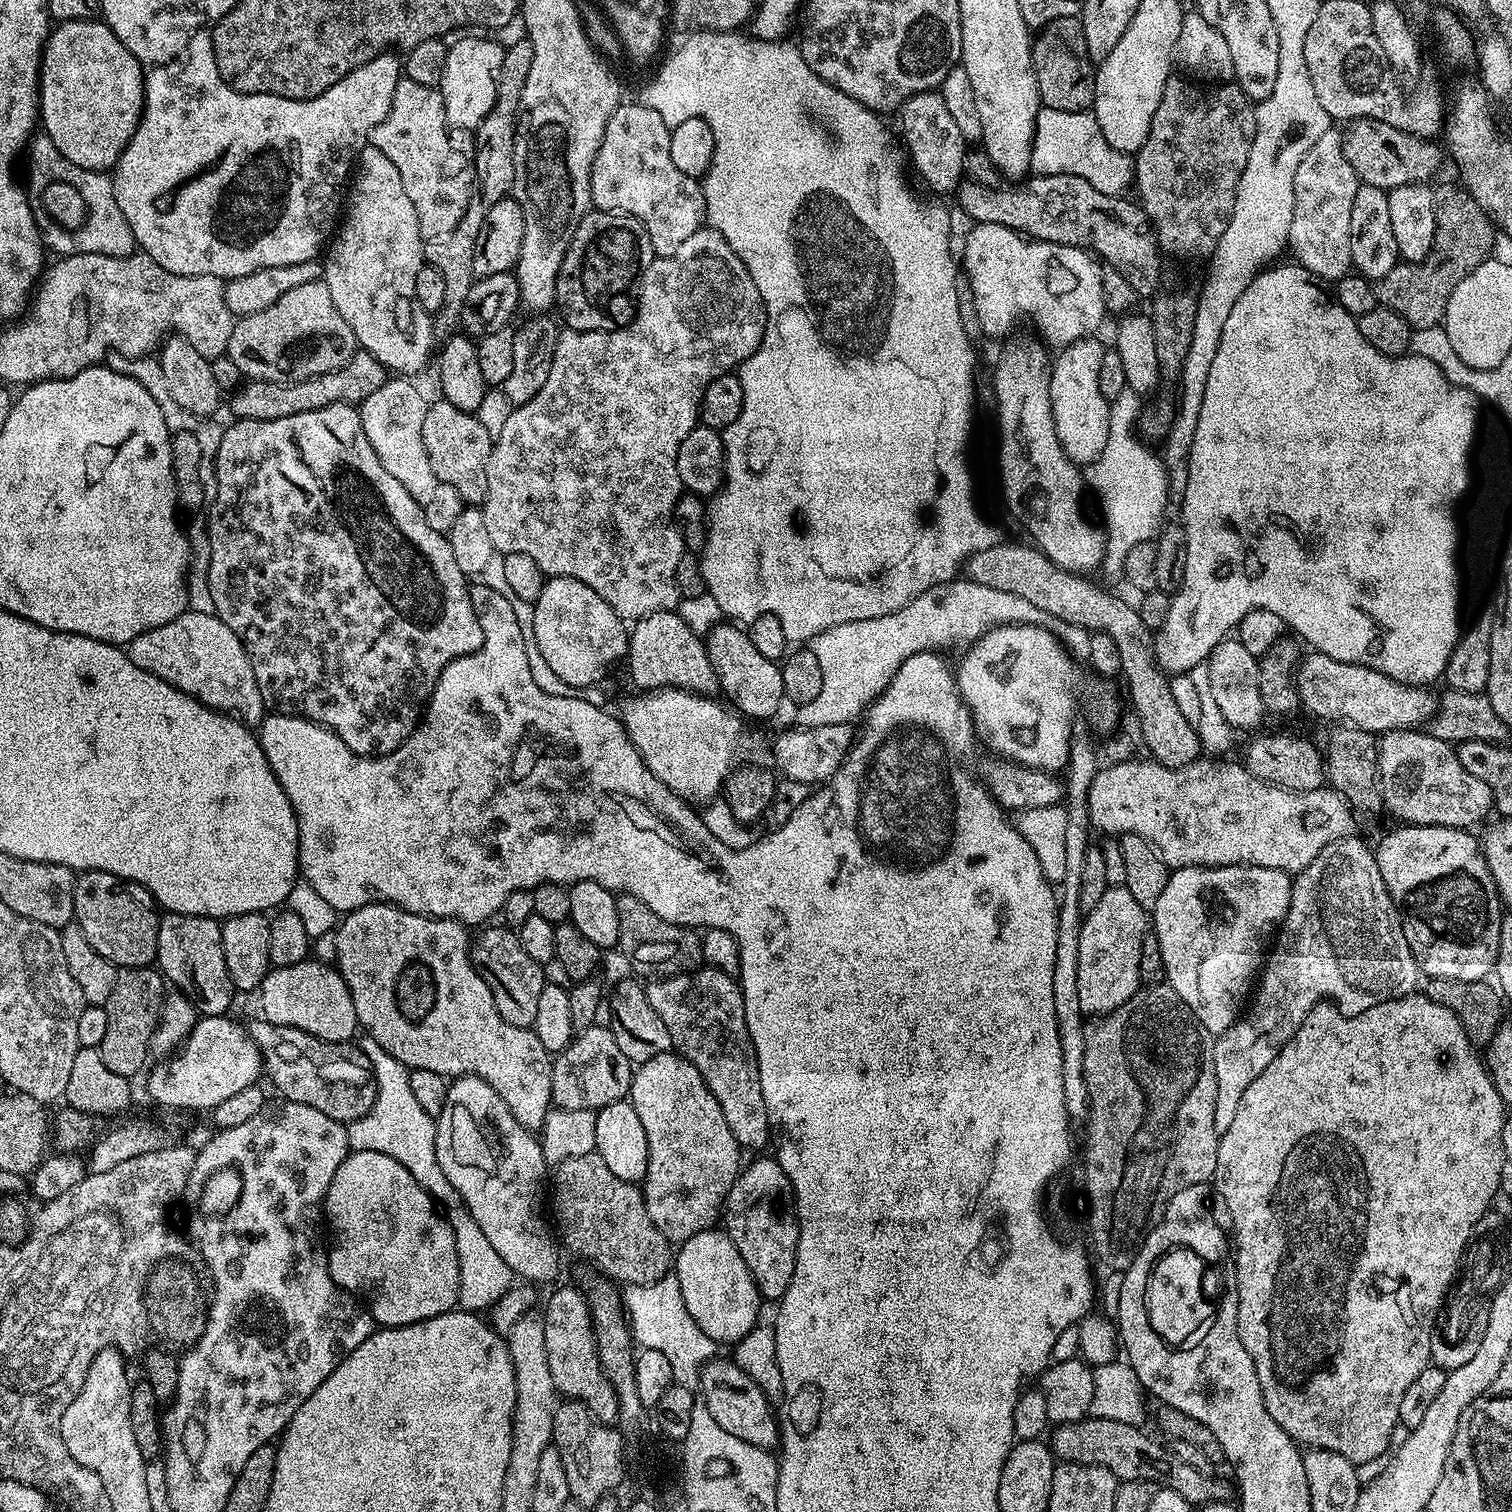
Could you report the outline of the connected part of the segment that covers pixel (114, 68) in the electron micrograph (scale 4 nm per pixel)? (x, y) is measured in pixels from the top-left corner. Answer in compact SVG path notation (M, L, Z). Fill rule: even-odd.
M95 19L66 20L57 23L49 31L48 40L44 44L44 53L40 59L40 114L38 120L42 125L43 135L48 136L50 142L54 142L54 146L58 146L58 150L67 160L74 162L74 166L82 166L82 170L107 173L109 170L115 169L116 163L120 161L122 150L126 150L126 146L138 126L142 113L144 113L144 71L138 58L134 58L134 54L130 54L130 50L126 50L126 46L122 46L122 42L118 42L114 30L110 30L107 24Z

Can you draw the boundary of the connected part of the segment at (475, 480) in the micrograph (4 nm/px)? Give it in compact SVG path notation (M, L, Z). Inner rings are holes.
M442 398L433 399L426 410L426 418L422 421L422 442L426 442L426 458L430 458L439 483L454 486L463 498L465 505L483 505L486 494L486 466L492 453L494 437L486 434L482 422L466 410L458 410L458 406L450 406Z

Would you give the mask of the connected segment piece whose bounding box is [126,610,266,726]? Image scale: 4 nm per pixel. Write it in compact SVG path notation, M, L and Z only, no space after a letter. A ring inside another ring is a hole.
M186 611L174 618L174 622L166 622L166 626L138 634L138 638L127 644L126 651L134 666L201 700L215 712L223 712L249 726L258 726L264 721L266 709L250 658L238 634L211 611Z

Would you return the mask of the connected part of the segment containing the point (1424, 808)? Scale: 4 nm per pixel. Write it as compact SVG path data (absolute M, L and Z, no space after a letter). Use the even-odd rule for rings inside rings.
M1401 730L1398 732L1385 732L1379 737L1376 745L1376 778L1380 786L1380 799L1385 809L1389 808L1394 815L1397 816L1397 821L1403 822L1408 826L1418 824L1437 824L1438 826L1446 826L1447 828L1462 828L1465 830L1471 829L1471 824L1476 824L1489 811L1493 811L1494 805L1490 788L1486 786L1486 782L1482 782L1482 778L1474 778L1474 774L1470 774L1470 770L1466 770L1462 766L1462 762L1458 762L1456 757L1456 749L1453 745L1447 744L1442 738L1434 738L1426 730Z

